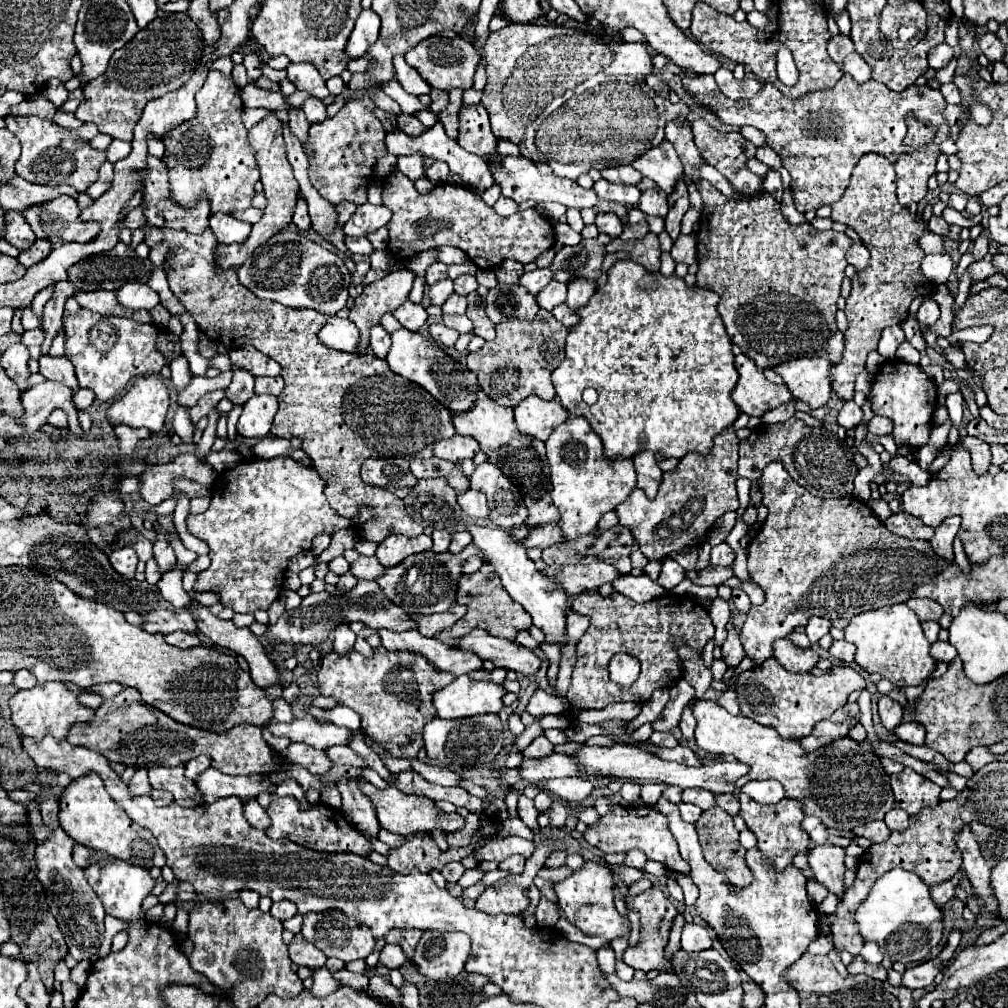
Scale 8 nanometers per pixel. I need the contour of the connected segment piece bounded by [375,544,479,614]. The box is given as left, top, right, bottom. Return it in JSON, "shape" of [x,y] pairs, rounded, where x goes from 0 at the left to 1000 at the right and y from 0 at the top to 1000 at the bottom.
{"shape":[[[465,540],[459,548],[447,550],[432,550],[432,548],[416,548],[410,552],[404,552],[400,558],[396,558],[390,563],[382,563],[380,571],[376,571],[372,577],[376,583],[382,587],[382,591],[396,599],[398,603],[404,603],[406,609],[432,609],[432,607],[441,607],[447,599],[451,599],[451,589],[453,589],[453,577],[457,571],[457,562],[459,558],[475,550],[469,540]]]}

